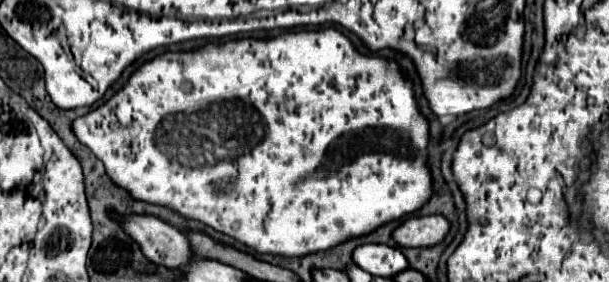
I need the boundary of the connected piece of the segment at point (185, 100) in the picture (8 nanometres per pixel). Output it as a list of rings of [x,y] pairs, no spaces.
[[[335,28],[319,32],[287,32],[269,40],[243,37],[221,46],[207,44],[193,52],[167,52],[157,56],[133,72],[127,86],[119,90],[109,102],[77,118],[73,122],[73,134],[77,134],[79,142],[91,148],[93,154],[105,164],[111,180],[123,186],[133,198],[165,204],[183,216],[205,222],[211,228],[235,238],[237,242],[265,254],[305,256],[311,252],[327,250],[351,236],[369,234],[389,220],[397,220],[419,210],[431,196],[431,174],[427,168],[429,124],[413,100],[411,82],[405,80],[395,62],[363,56],[353,50],[353,44]]]

